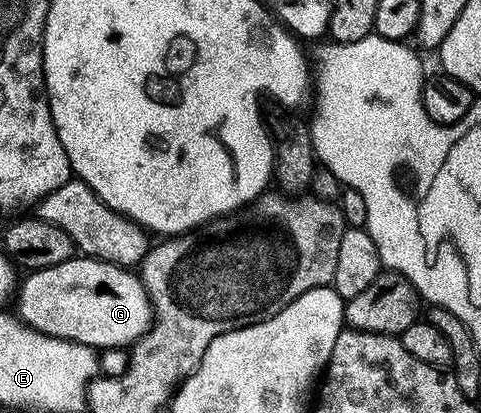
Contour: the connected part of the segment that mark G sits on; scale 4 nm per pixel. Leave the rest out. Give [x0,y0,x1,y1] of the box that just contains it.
[17,255,151,351]

